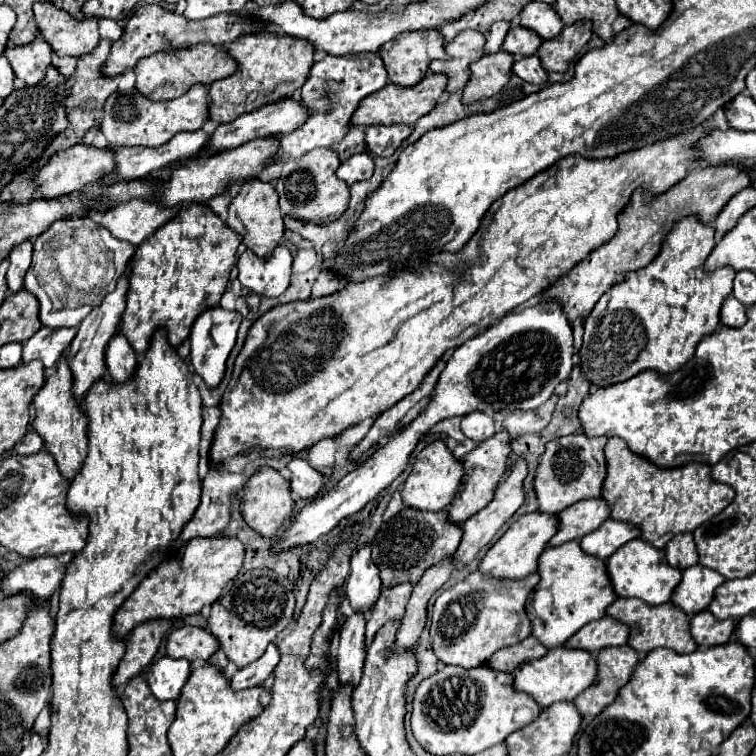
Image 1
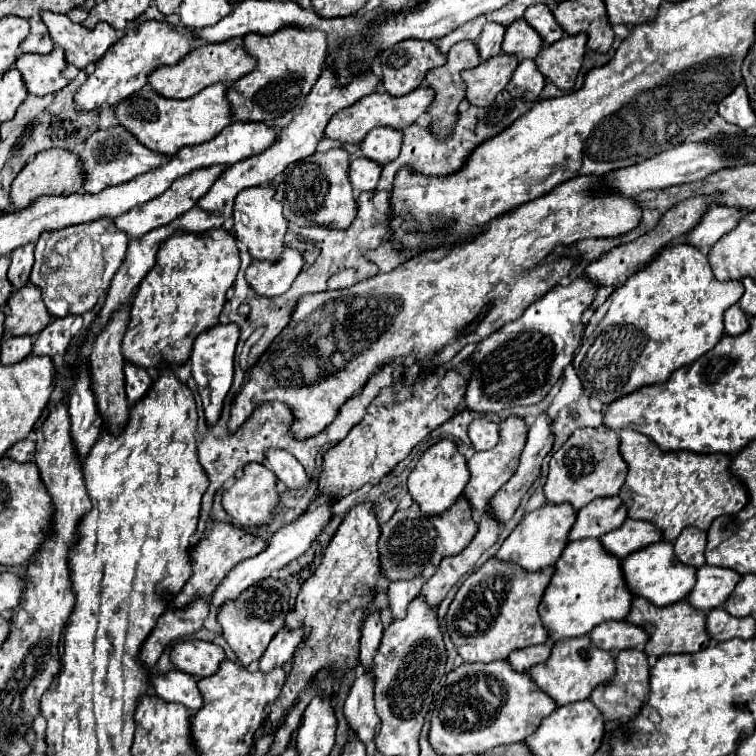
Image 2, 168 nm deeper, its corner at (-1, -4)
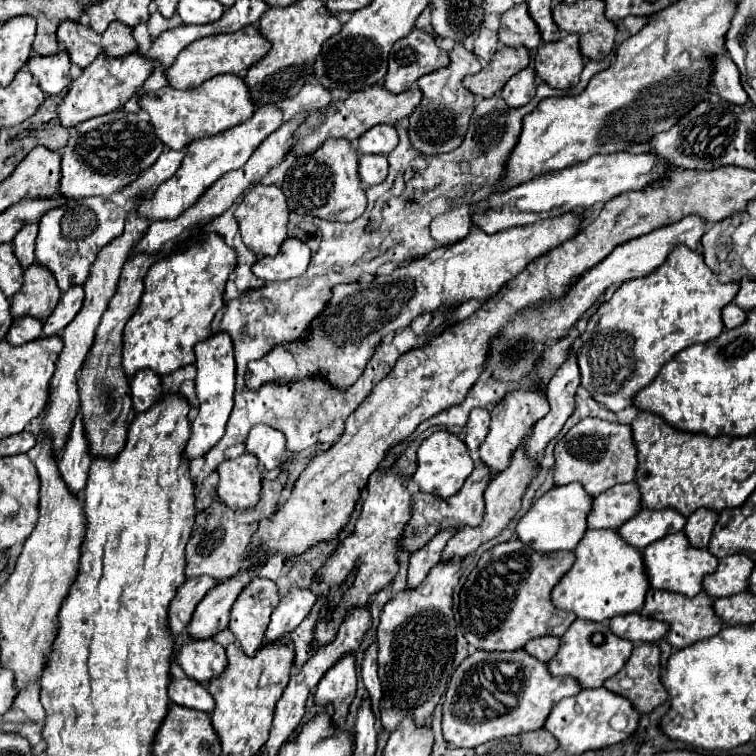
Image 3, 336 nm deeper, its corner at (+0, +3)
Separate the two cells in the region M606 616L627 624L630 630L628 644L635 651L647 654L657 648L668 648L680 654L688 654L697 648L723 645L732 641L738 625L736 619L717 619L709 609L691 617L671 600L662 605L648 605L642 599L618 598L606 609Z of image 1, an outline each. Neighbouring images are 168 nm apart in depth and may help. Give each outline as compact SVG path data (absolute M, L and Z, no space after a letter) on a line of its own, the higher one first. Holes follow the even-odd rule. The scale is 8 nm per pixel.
M618 598L606 609L606 616L627 624L630 630L628 644L639 653L648 654L653 649L668 648L680 654L688 654L698 648L695 638L691 636L691 616L671 600L662 605L648 605L642 599Z
M704 609L690 618L691 636L695 638L698 648L723 645L732 641L735 634L736 619L717 619L709 609Z

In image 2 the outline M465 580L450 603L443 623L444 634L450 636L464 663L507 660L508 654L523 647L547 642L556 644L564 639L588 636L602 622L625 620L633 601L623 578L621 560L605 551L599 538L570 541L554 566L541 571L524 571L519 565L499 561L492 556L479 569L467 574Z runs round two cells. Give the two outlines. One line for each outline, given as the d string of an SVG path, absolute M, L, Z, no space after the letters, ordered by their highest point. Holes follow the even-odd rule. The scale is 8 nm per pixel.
M599 538L570 541L553 567L551 581L539 604L539 617L548 630L549 643L588 636L602 622L625 620L633 596L623 578L621 560L605 551Z
M487 559L479 569L467 574L444 618L444 634L450 636L464 663L493 663L507 660L508 654L523 647L549 642L548 630L539 617L539 604L554 567L524 571L519 565Z

